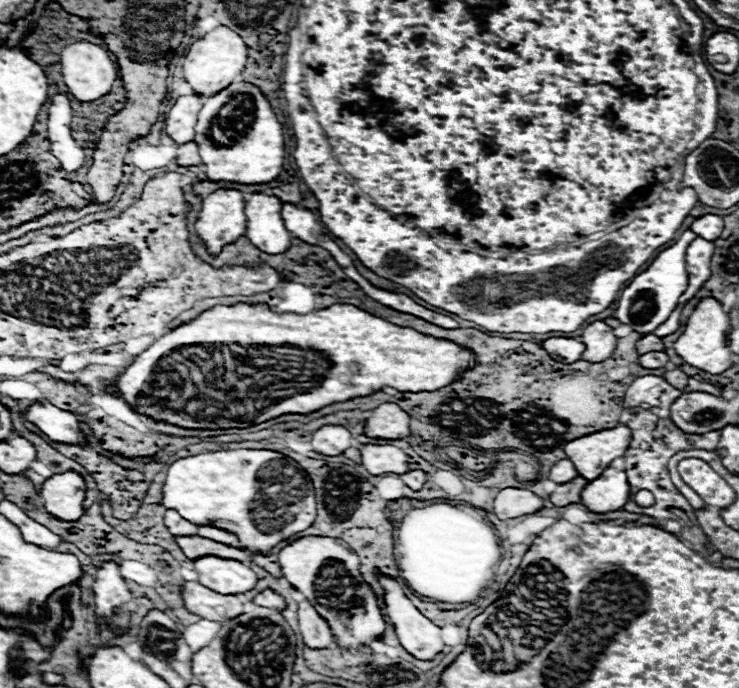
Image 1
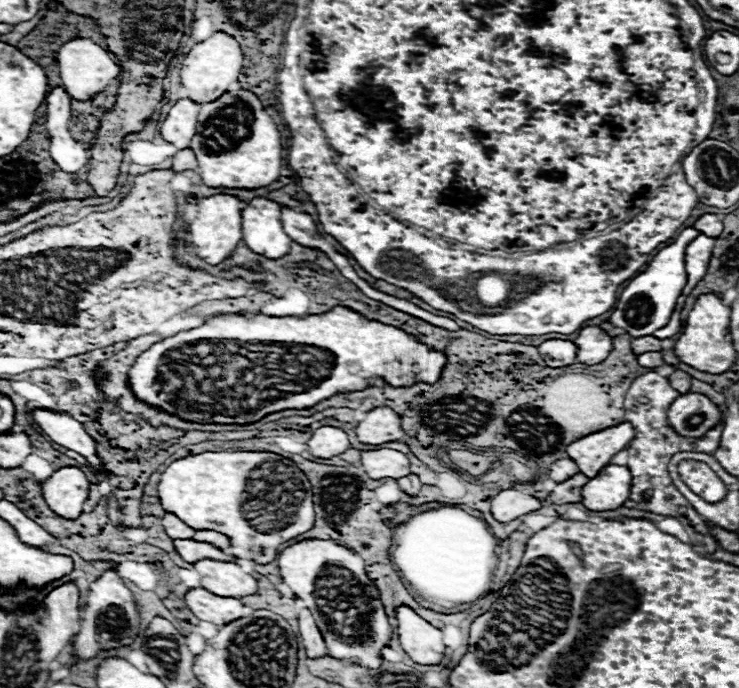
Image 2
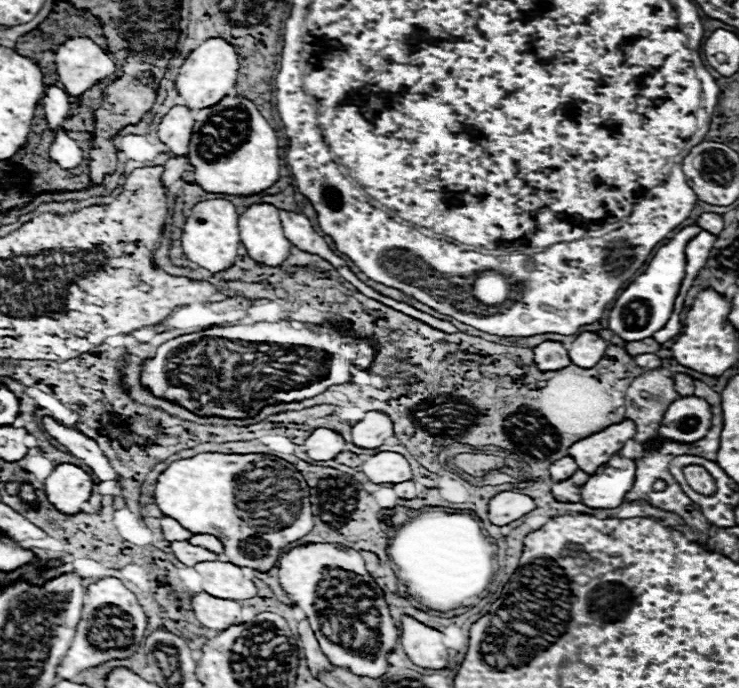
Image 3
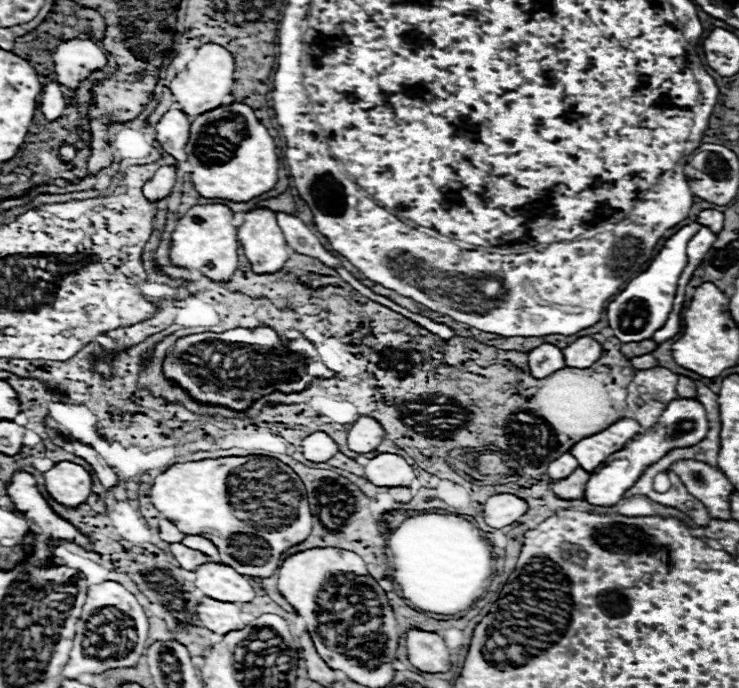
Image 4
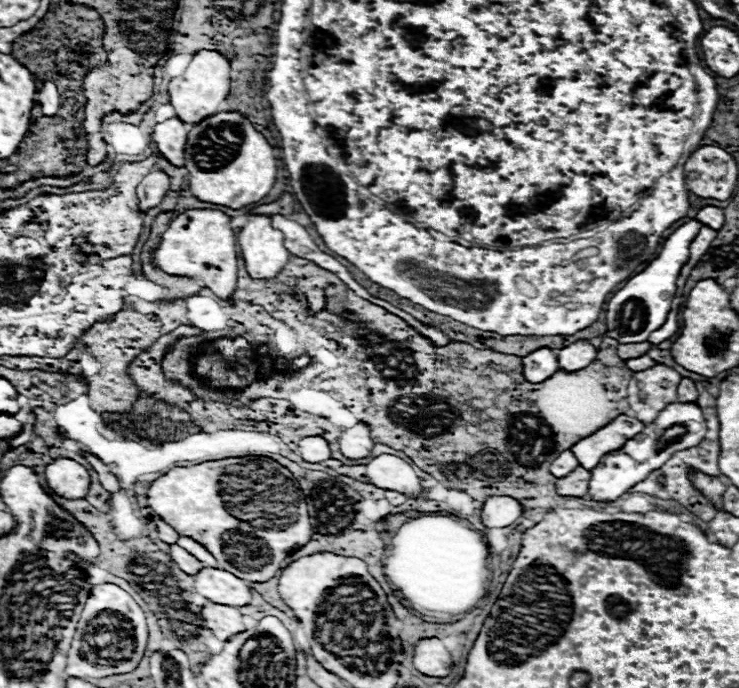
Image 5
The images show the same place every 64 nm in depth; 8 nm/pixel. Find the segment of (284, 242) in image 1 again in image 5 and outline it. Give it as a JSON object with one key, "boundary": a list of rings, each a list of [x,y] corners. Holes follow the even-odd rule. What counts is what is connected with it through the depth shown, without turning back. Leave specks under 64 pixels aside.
{"boundary":[[[250,216],[246,226],[238,232],[238,246],[248,276],[256,280],[276,278],[288,258],[282,232],[272,228],[270,216]]]}

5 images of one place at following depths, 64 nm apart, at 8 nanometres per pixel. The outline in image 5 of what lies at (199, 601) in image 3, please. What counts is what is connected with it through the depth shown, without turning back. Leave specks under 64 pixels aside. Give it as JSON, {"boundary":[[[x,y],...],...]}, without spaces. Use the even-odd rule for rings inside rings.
{"boundary":[[[208,602],[202,608],[202,618],[206,622],[206,628],[210,628],[214,636],[222,642],[232,638],[232,634],[242,634],[246,630],[244,616],[234,606]]]}

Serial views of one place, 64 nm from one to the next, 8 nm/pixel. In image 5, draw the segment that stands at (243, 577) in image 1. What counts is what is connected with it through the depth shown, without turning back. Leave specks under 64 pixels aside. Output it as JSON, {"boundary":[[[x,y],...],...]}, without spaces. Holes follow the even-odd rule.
{"boundary":[[[202,568],[194,576],[194,588],[210,602],[224,606],[246,606],[252,600],[252,590],[248,590],[244,580],[218,568]]]}

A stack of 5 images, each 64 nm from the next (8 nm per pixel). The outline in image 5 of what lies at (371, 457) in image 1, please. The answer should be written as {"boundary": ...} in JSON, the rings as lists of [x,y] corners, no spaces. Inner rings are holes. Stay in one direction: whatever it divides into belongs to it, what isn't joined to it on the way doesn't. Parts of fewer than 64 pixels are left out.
{"boundary":[[[392,454],[372,458],[370,464],[366,466],[366,474],[376,488],[396,490],[408,498],[418,498],[422,492],[420,480],[412,470],[412,466]]]}

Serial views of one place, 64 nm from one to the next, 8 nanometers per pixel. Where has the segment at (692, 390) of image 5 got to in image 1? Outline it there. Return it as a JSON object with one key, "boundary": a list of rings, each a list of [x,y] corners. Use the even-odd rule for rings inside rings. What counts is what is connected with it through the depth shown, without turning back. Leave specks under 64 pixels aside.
{"boundary":[[[678,368],[666,372],[666,374],[664,374],[664,380],[666,380],[668,384],[680,388],[680,390],[684,390],[684,388],[688,386],[688,376],[686,376],[682,370],[678,370]]]}

